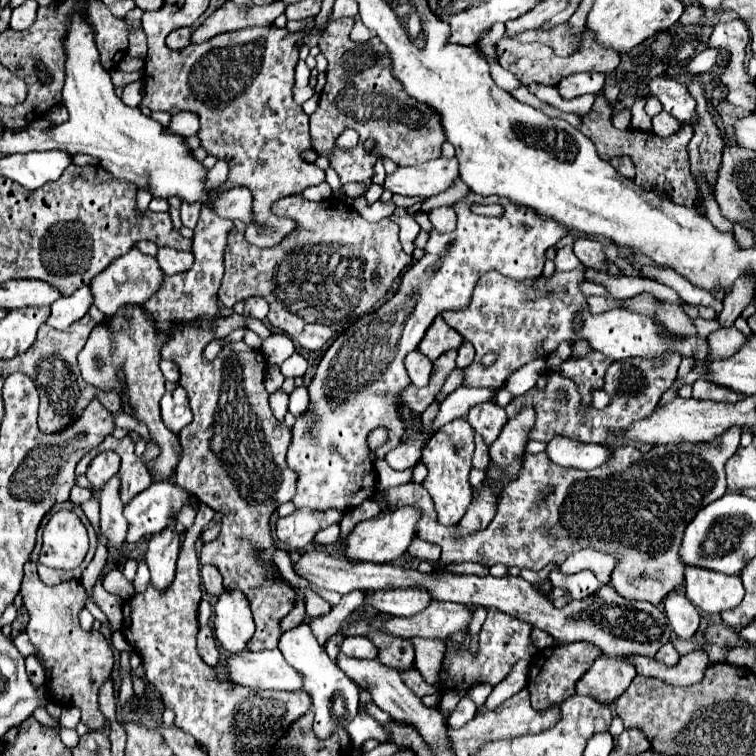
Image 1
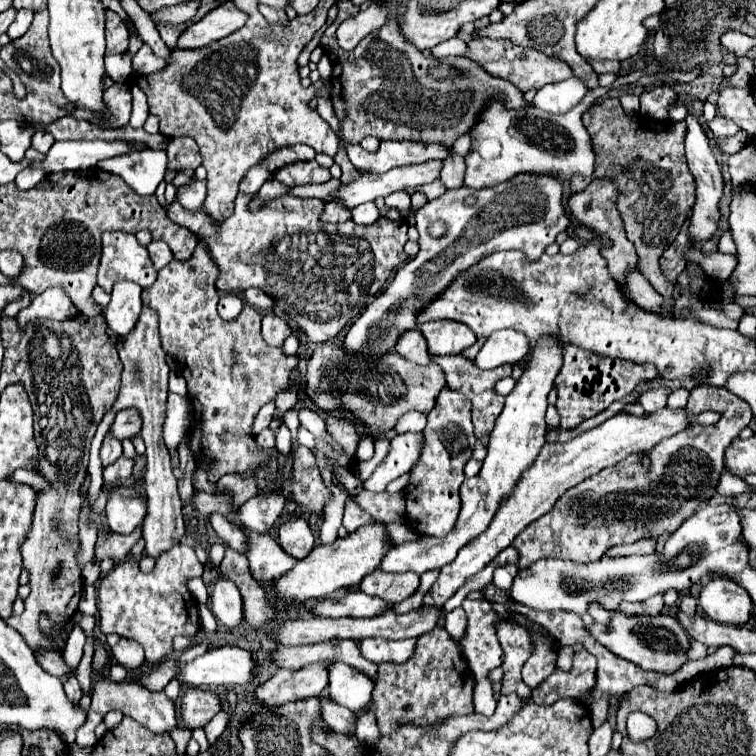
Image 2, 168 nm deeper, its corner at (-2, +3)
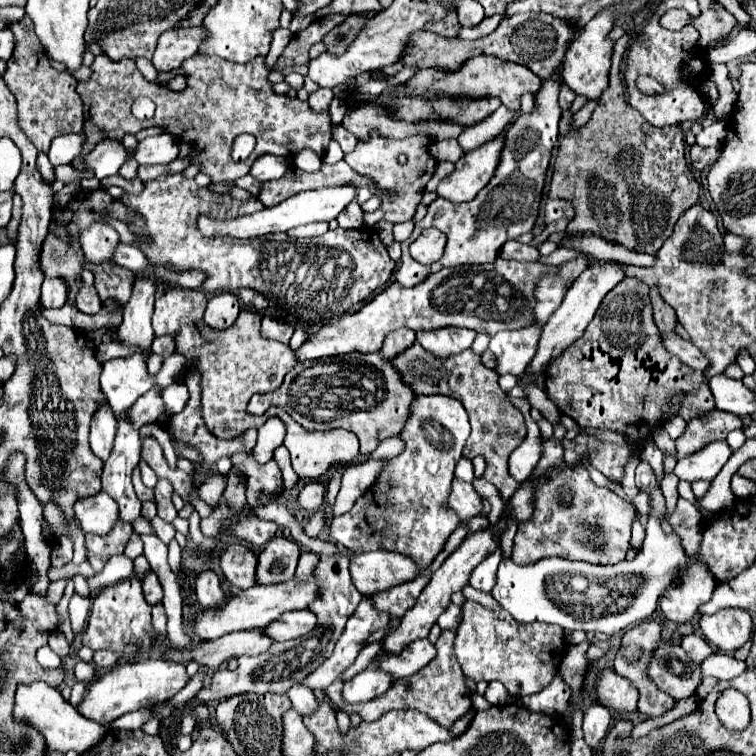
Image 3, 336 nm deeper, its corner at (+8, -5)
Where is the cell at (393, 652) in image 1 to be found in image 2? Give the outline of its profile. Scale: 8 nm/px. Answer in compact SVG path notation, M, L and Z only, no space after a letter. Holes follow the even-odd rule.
M435 627L435 631L429 631L427 635L417 637L415 655L411 655L407 663L381 663L379 665L379 677L373 689L371 711L377 717L381 735L395 733L395 729L399 729L403 723L417 723L419 727L435 727L453 715L467 715L473 711L473 699L471 699L473 687L475 687L475 677L471 675L471 669L463 661L457 647L453 645L449 633L441 627Z

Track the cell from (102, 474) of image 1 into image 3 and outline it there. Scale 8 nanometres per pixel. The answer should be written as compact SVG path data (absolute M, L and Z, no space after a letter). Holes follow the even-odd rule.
M101 403L101 407L97 407L97 411L93 413L93 419L91 419L89 443L91 443L93 453L103 461L111 453L115 431L117 431L117 417L115 417L113 409L109 407L109 403Z

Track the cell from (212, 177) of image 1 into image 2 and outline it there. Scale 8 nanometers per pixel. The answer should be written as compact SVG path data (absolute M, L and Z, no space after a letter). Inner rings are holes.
M195 177L191 179L191 183L177 187L177 199L189 211L199 211L205 201L205 195L207 195L207 181L199 181Z

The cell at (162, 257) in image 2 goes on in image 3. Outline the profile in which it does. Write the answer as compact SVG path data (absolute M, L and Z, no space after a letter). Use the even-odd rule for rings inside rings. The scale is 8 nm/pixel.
M119 243L117 251L113 253L113 263L131 269L137 275L145 273L145 269L149 265L147 259L145 259L145 255L141 255L141 251L135 245L125 245L125 243Z

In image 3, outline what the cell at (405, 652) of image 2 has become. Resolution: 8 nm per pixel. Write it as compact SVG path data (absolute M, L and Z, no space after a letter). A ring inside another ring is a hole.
M419 639L419 641L413 641L411 645L407 645L401 655L397 657L377 657L373 659L375 667L383 669L385 673L393 675L395 679L403 679L403 677L409 677L413 673L417 673L419 669L423 669L433 657L435 657L435 645L429 641L429 639Z

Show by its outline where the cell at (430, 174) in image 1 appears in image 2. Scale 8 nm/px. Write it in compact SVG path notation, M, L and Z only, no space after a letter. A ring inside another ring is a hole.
M429 159L417 165L393 167L381 175L361 175L357 181L349 185L341 185L335 199L343 201L347 207L357 207L367 201L375 201L377 197L387 197L395 191L405 191L409 187L427 185L439 179L439 171L443 167L441 159Z

